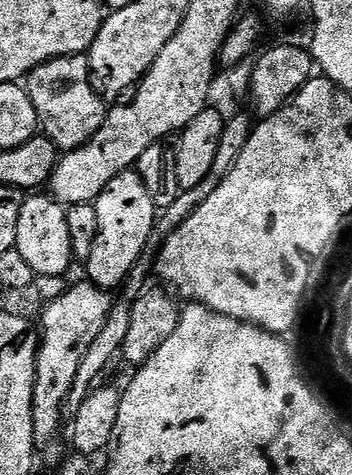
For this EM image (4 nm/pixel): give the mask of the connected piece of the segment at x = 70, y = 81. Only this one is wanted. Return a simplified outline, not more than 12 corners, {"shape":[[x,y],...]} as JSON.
{"shape":[[84,54],[34,68],[26,89],[60,152],[84,146],[109,107]]}

